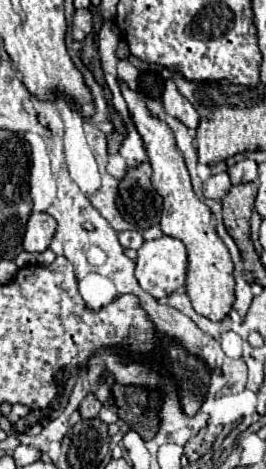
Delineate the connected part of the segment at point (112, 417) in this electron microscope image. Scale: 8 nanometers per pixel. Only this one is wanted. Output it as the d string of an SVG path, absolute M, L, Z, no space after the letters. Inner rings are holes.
M114 403L104 405L98 417L100 417L104 423L108 423L108 425L110 425L110 423L116 423L116 421L118 421L118 409L116 409L116 405L114 405Z

